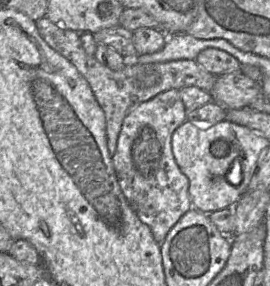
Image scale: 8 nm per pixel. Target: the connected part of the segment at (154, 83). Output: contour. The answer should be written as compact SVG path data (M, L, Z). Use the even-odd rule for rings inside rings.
M46 17L35 21L35 24L43 40L54 51L70 61L88 82L105 114L107 147L111 156L115 153L123 120L133 108L169 89L180 90L184 87L195 86L210 92L216 81L216 76L207 72L195 60L175 60L157 63L138 63L135 60L128 60L122 69L112 70L84 51L80 33L62 29Z

